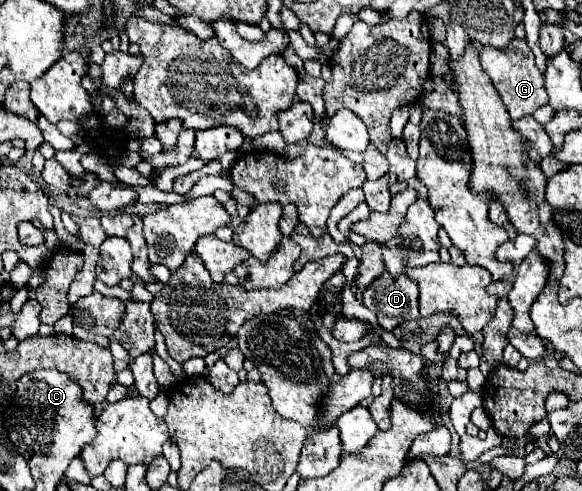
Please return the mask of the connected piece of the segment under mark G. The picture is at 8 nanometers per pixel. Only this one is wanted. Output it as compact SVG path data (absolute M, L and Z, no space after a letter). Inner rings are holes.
M525 38L513 39L505 49L485 45L479 51L479 59L481 59L481 65L483 65L485 73L491 77L493 87L501 95L501 99L503 99L503 103L505 103L513 121L521 119L525 115L533 115L535 109L539 109L541 105L547 103L549 97L545 93L545 77L537 69L535 56L533 56Z

